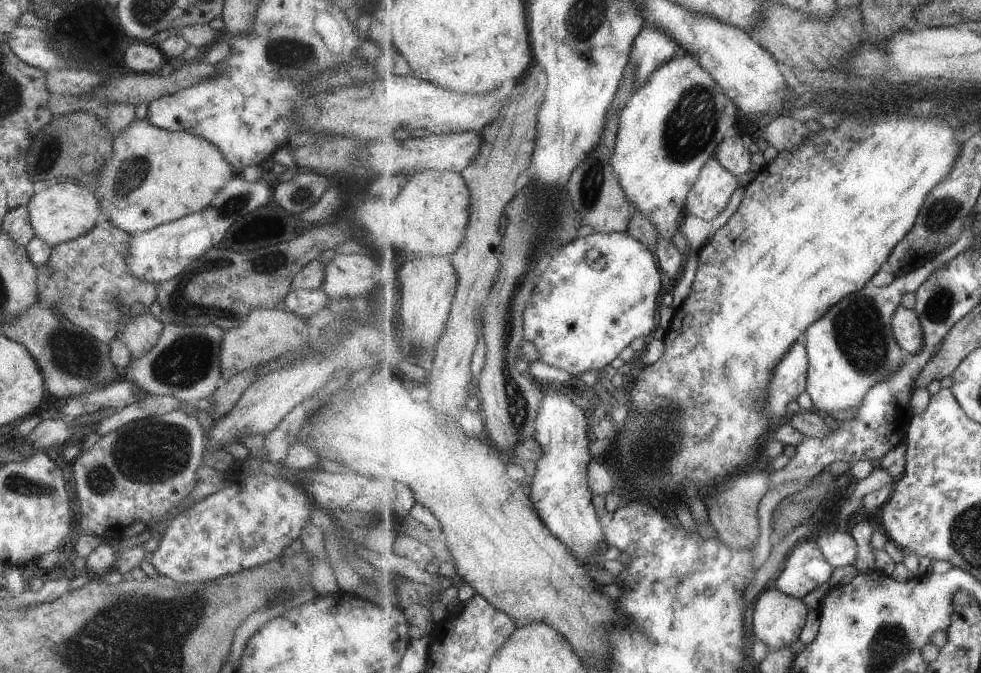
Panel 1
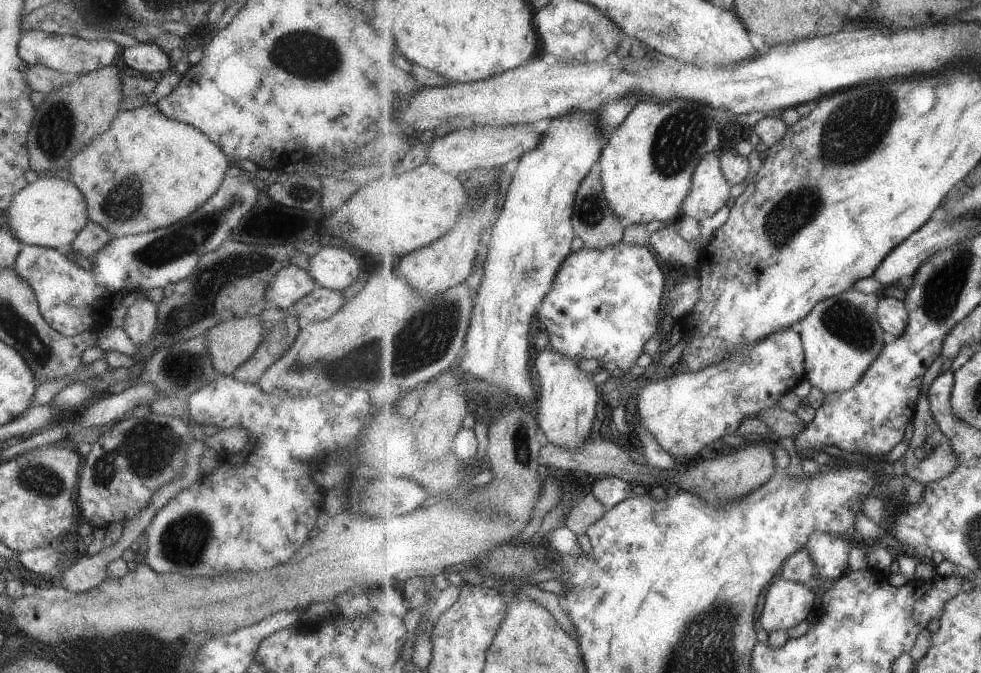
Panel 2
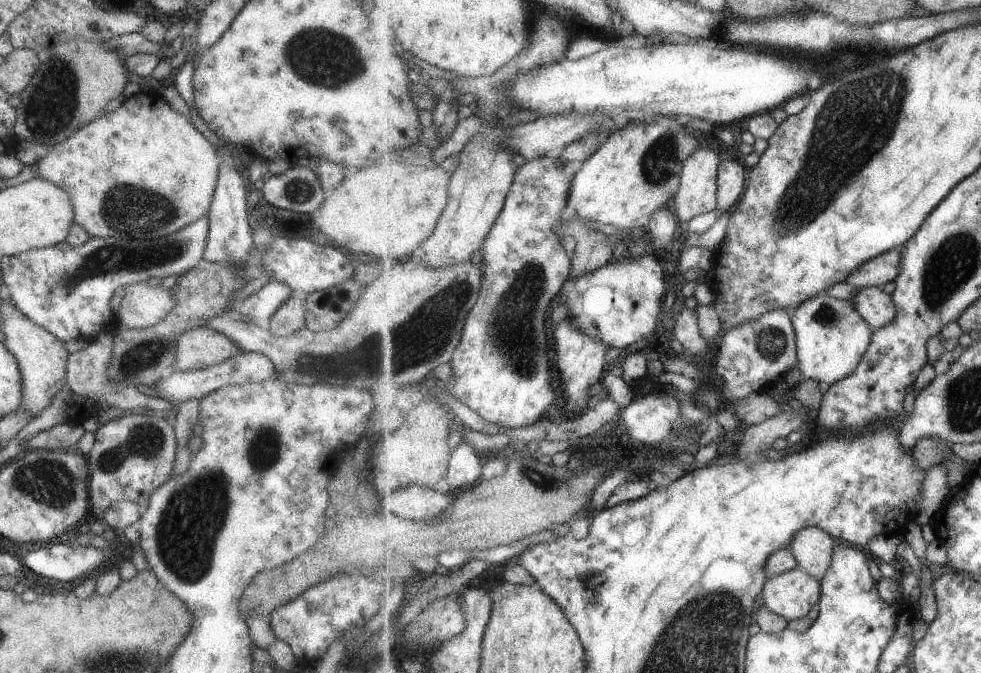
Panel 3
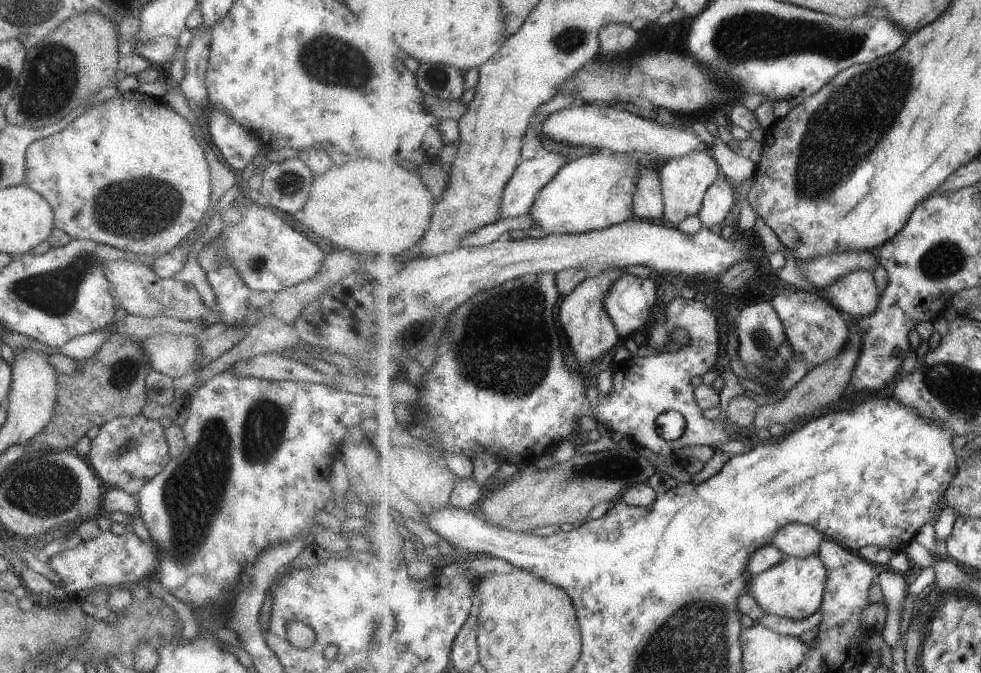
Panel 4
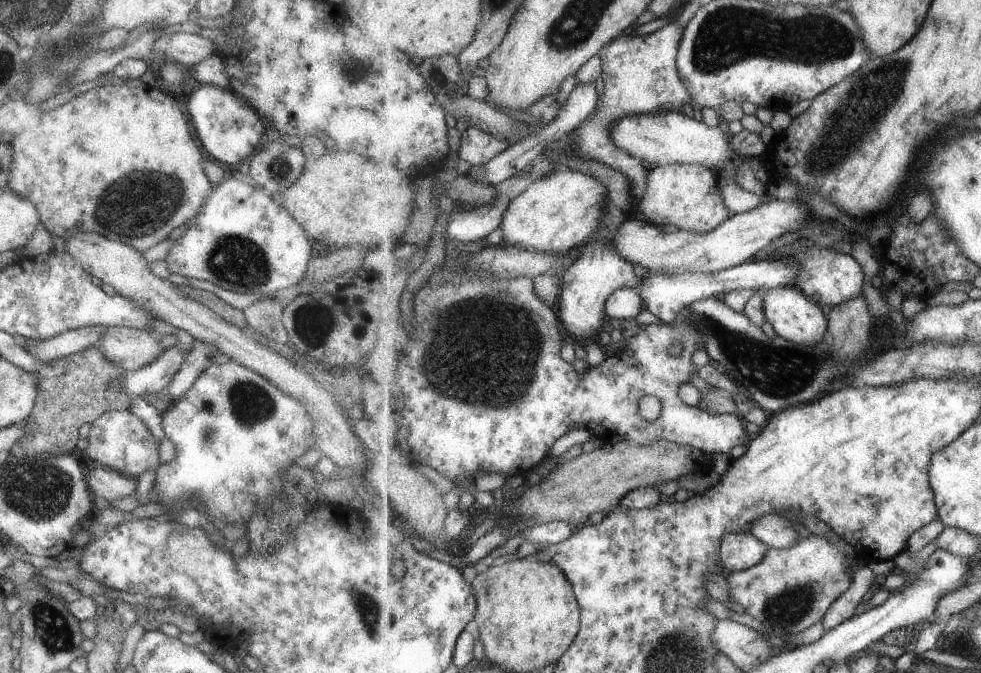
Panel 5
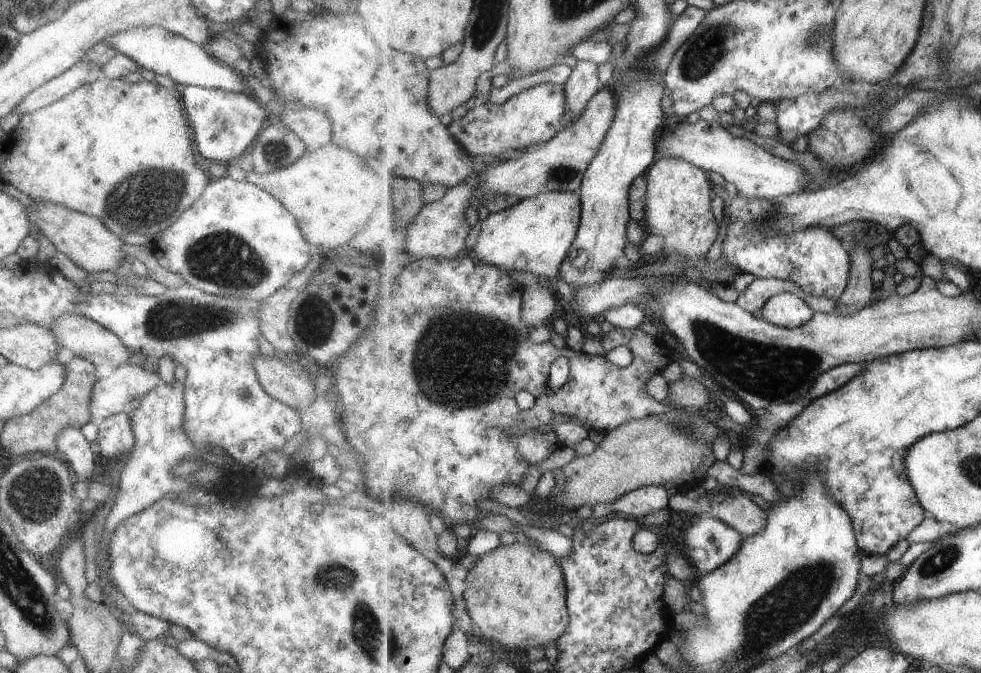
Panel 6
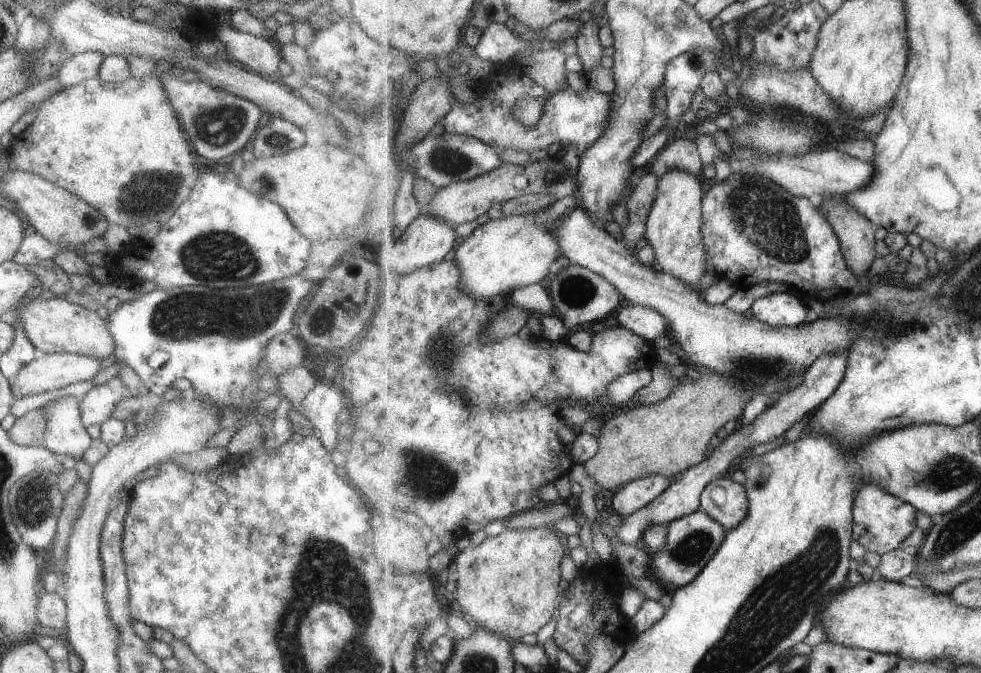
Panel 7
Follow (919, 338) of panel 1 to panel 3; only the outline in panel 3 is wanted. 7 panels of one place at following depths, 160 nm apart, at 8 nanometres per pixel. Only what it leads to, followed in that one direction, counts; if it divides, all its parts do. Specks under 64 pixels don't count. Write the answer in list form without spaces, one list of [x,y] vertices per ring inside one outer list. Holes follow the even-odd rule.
[[[861,287],[853,297],[858,311],[876,331],[891,324],[897,316],[892,295],[885,294],[882,287]]]

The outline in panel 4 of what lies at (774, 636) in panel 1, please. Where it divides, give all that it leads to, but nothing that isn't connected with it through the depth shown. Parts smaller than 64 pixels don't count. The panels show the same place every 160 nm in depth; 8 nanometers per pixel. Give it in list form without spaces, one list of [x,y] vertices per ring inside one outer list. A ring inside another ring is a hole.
[[[818,554],[808,559],[785,558],[777,566],[754,575],[750,580],[748,592],[757,599],[767,613],[803,620],[821,610],[828,578],[829,570]]]

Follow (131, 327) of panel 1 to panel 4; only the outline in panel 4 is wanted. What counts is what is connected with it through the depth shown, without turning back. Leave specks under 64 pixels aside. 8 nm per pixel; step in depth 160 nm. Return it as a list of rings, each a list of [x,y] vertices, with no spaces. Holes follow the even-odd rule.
[[[119,259],[114,263],[104,263],[105,270],[102,270],[115,295],[113,298],[126,312],[127,315],[136,317],[167,317],[180,321],[203,320],[202,312],[205,306],[199,299],[197,291],[190,283],[182,283],[173,277],[159,278],[149,265],[143,265],[136,261]]]

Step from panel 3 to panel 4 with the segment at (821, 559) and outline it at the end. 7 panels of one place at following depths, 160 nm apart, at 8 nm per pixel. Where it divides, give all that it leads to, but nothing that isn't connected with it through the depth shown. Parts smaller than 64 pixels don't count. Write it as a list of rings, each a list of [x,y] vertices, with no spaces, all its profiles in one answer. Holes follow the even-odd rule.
[[[791,523],[779,529],[772,544],[778,546],[787,558],[808,559],[818,554],[826,538],[812,526]]]

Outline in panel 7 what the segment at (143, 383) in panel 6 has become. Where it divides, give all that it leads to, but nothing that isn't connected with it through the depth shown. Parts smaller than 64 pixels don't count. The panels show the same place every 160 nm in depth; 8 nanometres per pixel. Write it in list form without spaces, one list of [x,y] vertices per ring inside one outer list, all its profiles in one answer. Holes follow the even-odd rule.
[[[114,375],[110,380],[95,385],[79,399],[80,423],[83,428],[89,424],[101,424],[110,417],[115,404],[124,396],[125,385]]]

